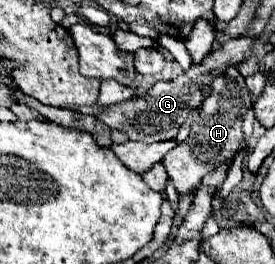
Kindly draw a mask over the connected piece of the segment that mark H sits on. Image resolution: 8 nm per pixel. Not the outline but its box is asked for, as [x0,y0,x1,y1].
[163,66,253,194]

